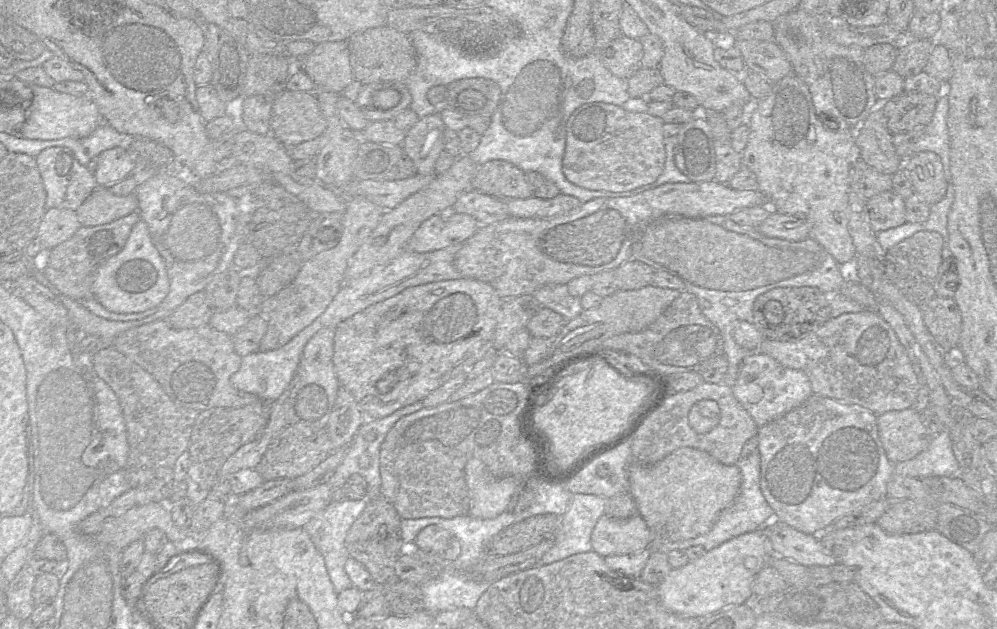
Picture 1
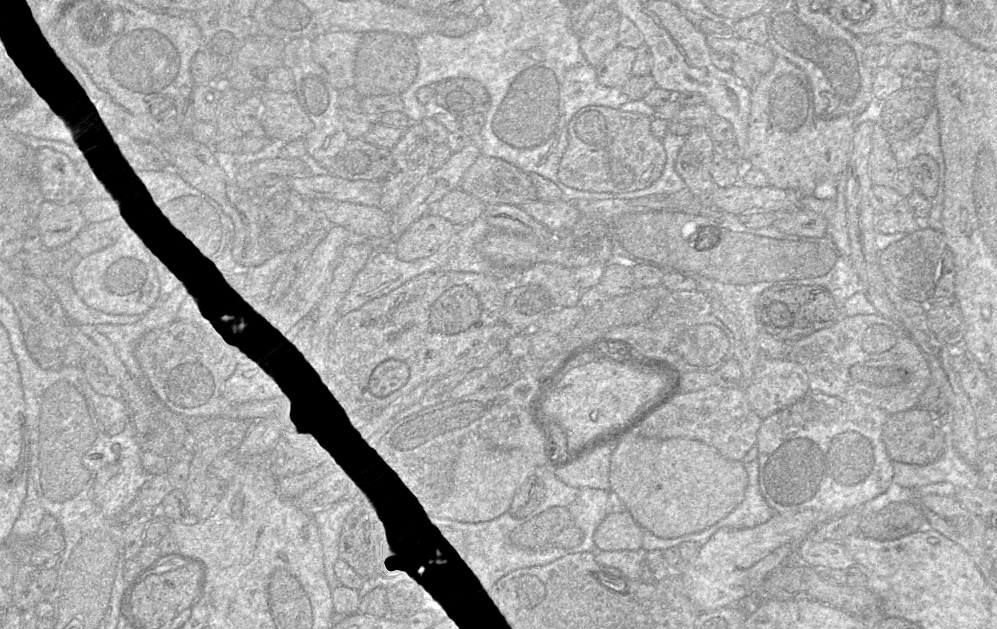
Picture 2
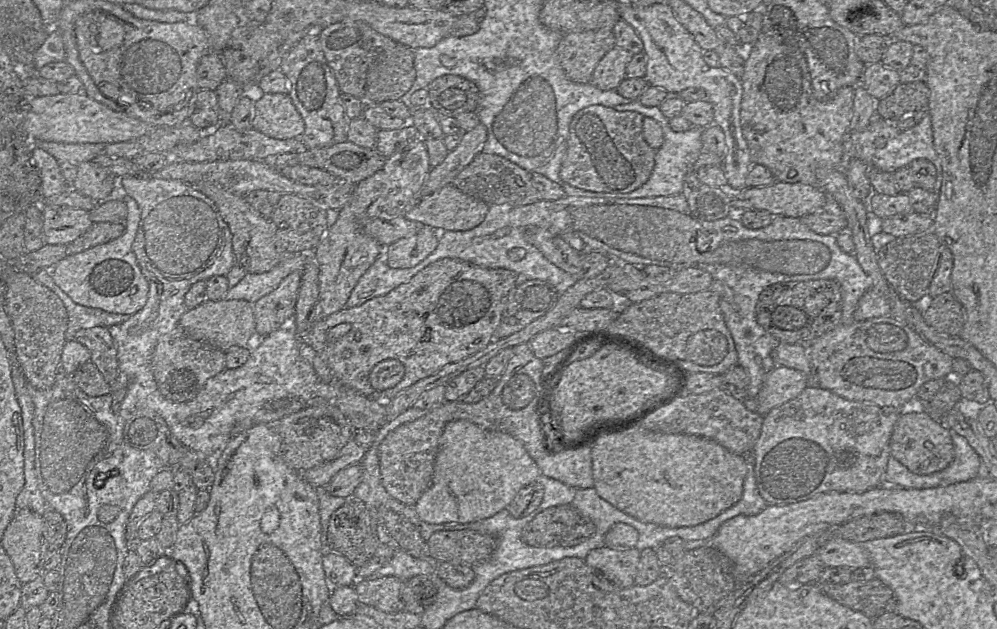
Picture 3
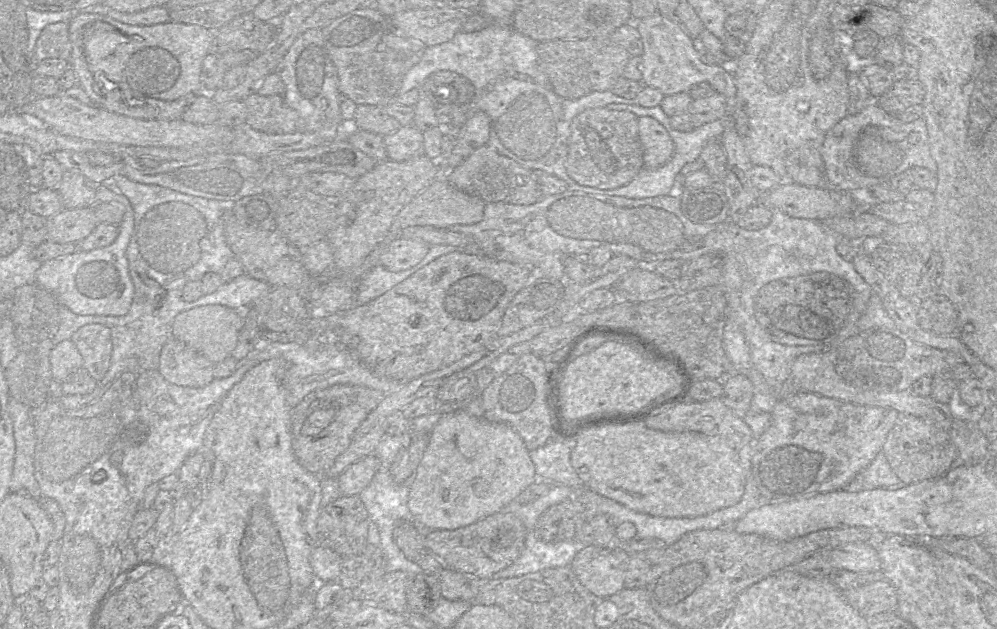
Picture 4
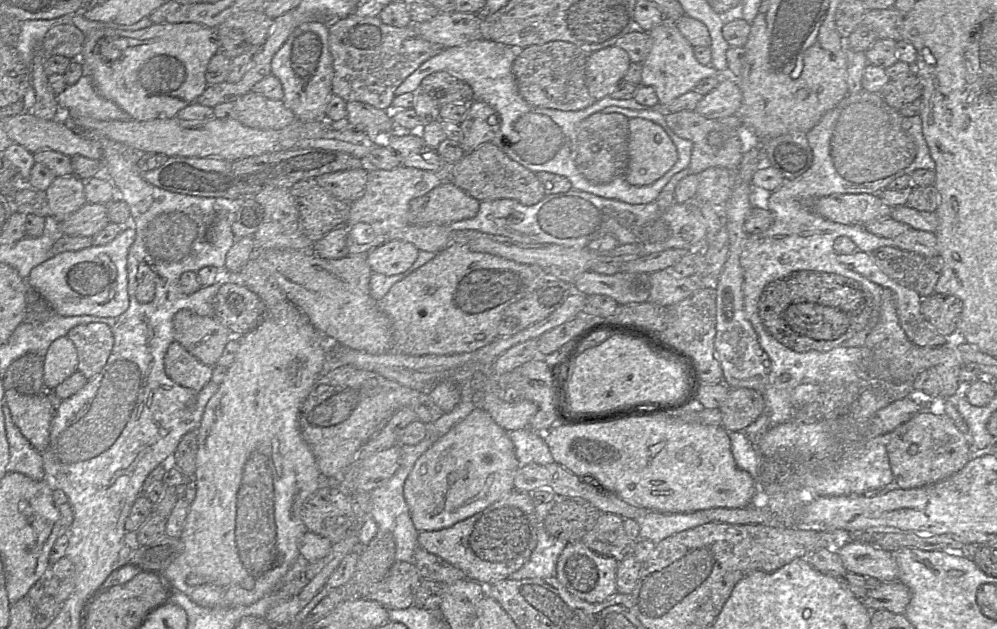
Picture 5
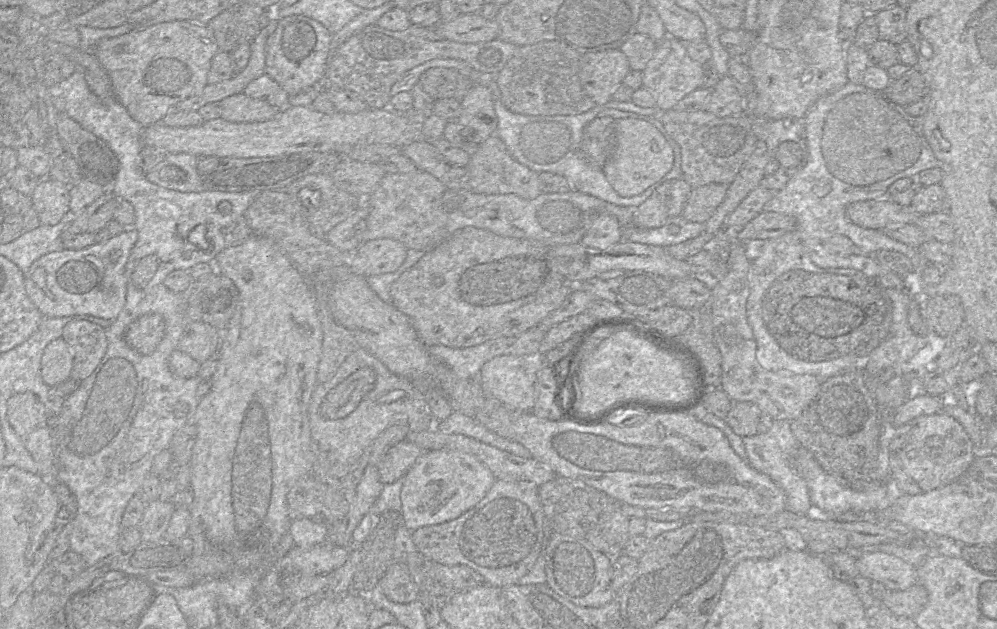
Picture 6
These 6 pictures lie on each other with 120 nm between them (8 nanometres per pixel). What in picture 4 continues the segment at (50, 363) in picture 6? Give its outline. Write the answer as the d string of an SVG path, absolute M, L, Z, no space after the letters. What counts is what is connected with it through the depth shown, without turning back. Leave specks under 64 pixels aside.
M71 339L59 342L50 354L52 378L63 382L83 366L83 357Z

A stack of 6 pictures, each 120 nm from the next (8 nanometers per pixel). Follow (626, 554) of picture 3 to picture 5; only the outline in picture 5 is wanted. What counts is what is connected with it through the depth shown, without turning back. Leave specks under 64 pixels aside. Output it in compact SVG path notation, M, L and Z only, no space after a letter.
M582 541L567 544L556 564L556 578L573 596L589 603L601 603L617 593L618 562L609 556L596 553Z

